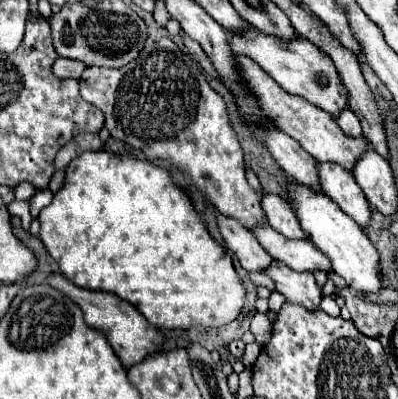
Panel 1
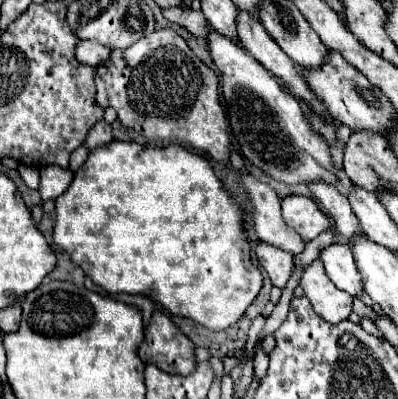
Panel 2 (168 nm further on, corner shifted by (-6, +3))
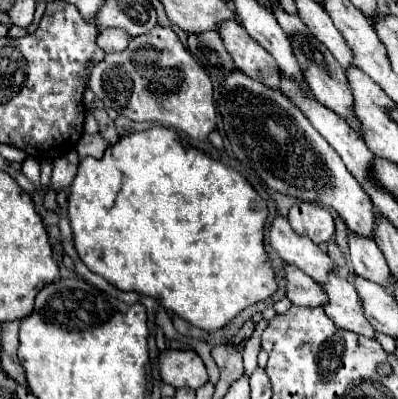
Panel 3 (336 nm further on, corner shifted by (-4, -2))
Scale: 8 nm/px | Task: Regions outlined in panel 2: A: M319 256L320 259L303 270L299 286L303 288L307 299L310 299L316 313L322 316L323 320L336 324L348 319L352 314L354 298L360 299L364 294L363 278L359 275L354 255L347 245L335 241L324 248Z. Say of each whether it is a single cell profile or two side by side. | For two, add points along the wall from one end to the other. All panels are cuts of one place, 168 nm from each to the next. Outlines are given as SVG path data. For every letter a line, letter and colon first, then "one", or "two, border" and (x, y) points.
A: two, border (321, 258), (322, 266), (327, 276), (353, 298)

